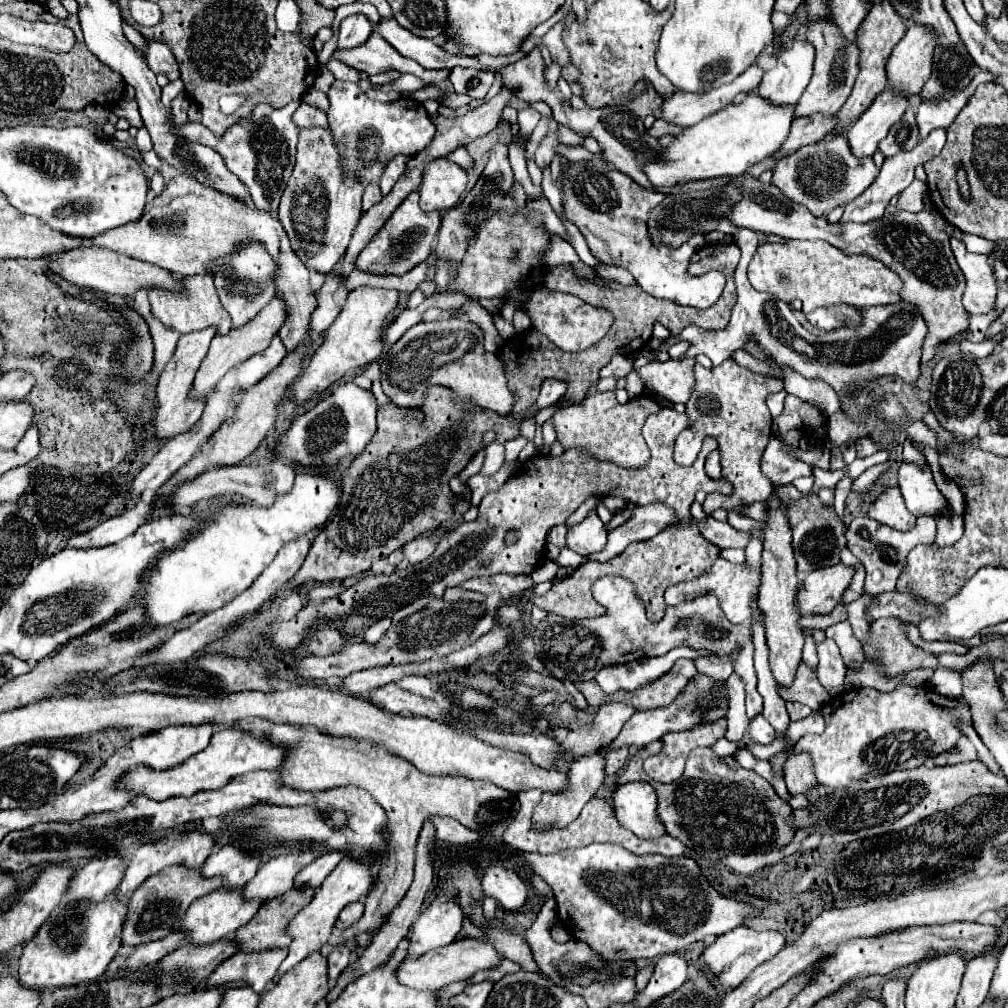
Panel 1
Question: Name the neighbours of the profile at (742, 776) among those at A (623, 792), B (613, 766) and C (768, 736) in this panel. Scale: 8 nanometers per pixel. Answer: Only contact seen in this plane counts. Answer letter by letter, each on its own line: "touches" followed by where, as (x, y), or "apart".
A: touches (656, 799)
B: touches (623, 767)
C: apart

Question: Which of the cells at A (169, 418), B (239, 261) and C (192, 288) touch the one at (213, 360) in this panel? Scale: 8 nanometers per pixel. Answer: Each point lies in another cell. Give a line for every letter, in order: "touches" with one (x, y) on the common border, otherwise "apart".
A: touches (196, 372)
B: touches (255, 315)
C: touches (226, 332)

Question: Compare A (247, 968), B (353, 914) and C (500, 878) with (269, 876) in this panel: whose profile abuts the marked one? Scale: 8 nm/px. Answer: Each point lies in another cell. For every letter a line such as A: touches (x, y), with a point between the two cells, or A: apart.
A: apart
B: apart
C: apart

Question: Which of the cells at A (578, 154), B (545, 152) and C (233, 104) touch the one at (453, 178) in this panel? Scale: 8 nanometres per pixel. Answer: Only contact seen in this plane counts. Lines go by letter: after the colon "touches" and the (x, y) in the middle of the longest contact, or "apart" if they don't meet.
A: apart
B: apart
C: apart

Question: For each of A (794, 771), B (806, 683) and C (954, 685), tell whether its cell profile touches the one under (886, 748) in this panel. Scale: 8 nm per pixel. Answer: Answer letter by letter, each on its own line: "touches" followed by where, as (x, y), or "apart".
A: touches (811, 760)
B: touches (825, 703)
C: touches (945, 696)

